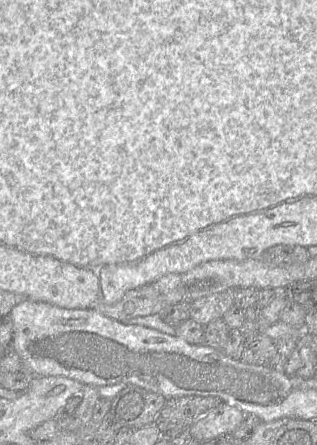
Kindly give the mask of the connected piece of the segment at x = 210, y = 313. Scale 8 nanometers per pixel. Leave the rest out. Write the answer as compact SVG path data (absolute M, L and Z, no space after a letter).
M233 290L202 297L191 303L190 319L206 326L213 320L223 319L224 314L233 305Z

